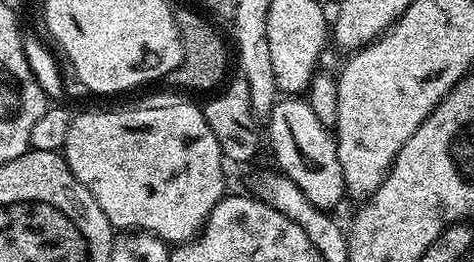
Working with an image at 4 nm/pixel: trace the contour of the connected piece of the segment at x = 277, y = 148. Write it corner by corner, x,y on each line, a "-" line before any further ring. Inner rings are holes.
284,95
272,104
266,118
266,143
272,147
279,172
294,179
302,195
306,195
314,207
332,211
340,200
345,200
342,163
338,163
333,130
314,116
310,103
303,96

